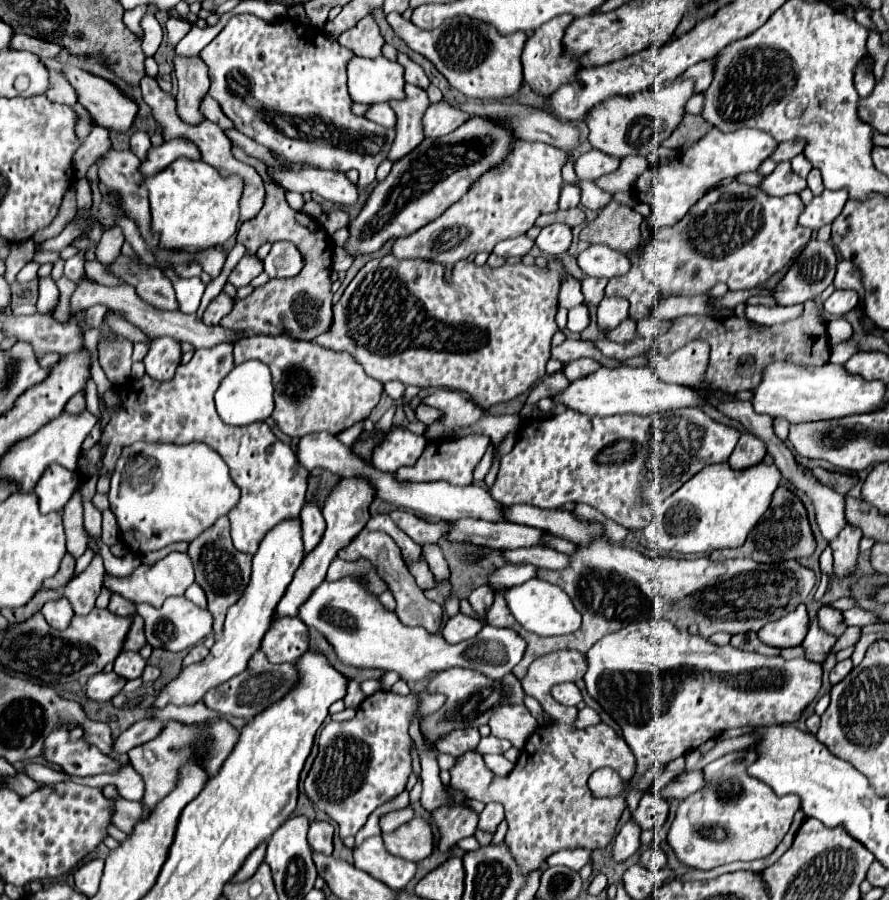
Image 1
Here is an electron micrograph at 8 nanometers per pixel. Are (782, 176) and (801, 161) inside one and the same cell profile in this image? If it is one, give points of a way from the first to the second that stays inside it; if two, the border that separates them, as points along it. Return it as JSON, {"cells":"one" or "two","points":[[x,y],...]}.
{"cells":"two","points":[[791,162],[793,171],[798,176],[801,176],[803,179],[806,179]]}

